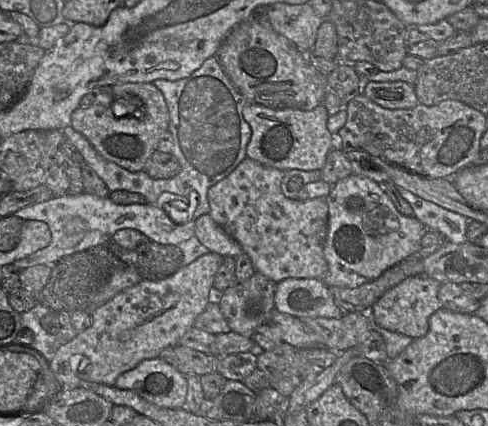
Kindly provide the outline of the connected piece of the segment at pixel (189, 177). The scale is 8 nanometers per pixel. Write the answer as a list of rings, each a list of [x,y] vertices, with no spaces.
[[[215,56],[204,61],[199,69],[189,77],[177,81],[158,79],[152,82],[164,95],[169,111],[168,132],[173,137],[172,154],[180,163],[180,172],[169,179],[153,179],[145,171],[131,172],[102,157],[91,143],[69,125],[63,128],[65,139],[74,146],[109,191],[126,190],[144,196],[146,203],[159,204],[162,193],[171,193],[178,199],[187,200],[183,212],[176,218],[182,218],[189,212],[190,194],[198,194],[198,204],[188,217],[191,221],[201,215],[209,214],[208,189],[229,175],[246,156],[246,148],[251,138],[251,127],[243,117],[243,108],[248,104],[243,95],[235,88]]]

